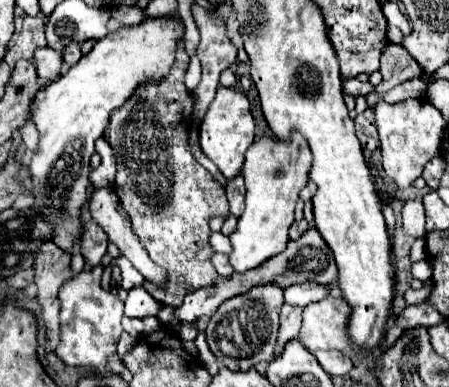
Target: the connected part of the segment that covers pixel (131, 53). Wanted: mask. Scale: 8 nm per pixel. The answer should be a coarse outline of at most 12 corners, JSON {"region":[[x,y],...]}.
{"region":[[184,22],[120,26],[46,86],[36,212],[74,252],[94,142],[168,76]]}

